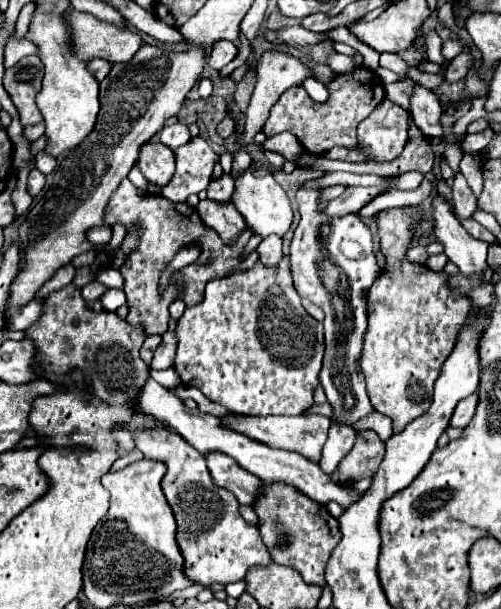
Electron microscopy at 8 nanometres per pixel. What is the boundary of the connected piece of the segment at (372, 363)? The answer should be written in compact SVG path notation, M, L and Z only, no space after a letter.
M386 209L378 213L380 247L388 263L386 263L384 275L376 279L376 283L368 291L368 331L364 335L364 349L362 349L362 359L360 359L360 367L366 377L368 397L378 413L392 419L394 433L402 431L410 421L414 421L416 417L428 411L432 403L434 381L440 375L440 367L452 353L456 331L464 323L470 311L470 305L472 305L468 297L448 291L446 273L434 273L424 265L404 261L404 253L412 237L412 225L416 221L418 219L414 219L412 209Z

